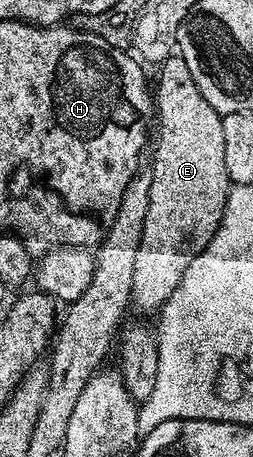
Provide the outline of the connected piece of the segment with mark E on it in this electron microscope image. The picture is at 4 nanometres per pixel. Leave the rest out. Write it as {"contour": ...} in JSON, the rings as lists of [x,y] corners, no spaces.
{"contour":[[[174,53],[163,63],[159,64],[158,71],[160,76],[157,77],[154,87],[154,115],[158,120],[160,118],[160,132],[155,132],[154,143],[156,139],[156,153],[152,157],[152,168],[150,174],[150,209],[146,209],[146,225],[142,229],[142,241],[138,245],[138,257],[134,260],[134,289],[132,290],[133,308],[141,307],[144,311],[159,312],[164,303],[172,296],[174,289],[178,289],[178,281],[182,281],[182,273],[186,273],[186,269],[190,269],[190,261],[194,261],[194,257],[198,257],[206,249],[206,245],[210,245],[210,241],[214,237],[214,233],[218,229],[218,225],[224,216],[226,209],[226,201],[228,200],[228,174],[226,173],[226,148],[222,134],[223,115],[219,115],[214,109],[214,105],[210,105],[210,101],[206,101],[206,97],[202,97],[202,89],[198,89],[198,85],[194,85],[194,76],[191,75],[186,61],[178,53]]]}

